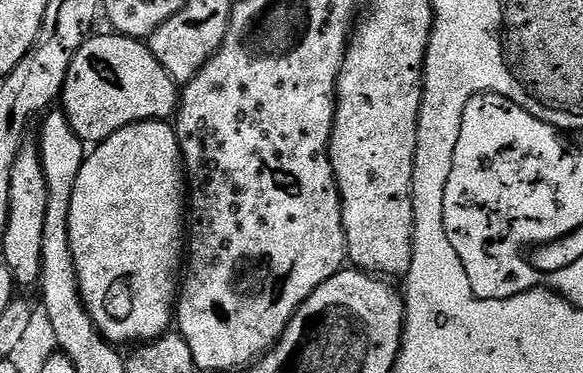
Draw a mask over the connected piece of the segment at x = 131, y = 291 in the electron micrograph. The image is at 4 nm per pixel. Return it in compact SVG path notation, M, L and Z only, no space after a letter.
M146 120L145 122L137 122L125 126L121 130L117 130L117 134L113 134L109 139L103 141L101 144L94 145L86 153L83 165L81 166L81 174L77 174L77 186L73 186L73 202L70 206L69 216L69 232L70 232L70 246L73 250L73 262L77 266L77 278L79 279L79 293L83 296L83 304L87 308L87 313L91 316L91 321L95 323L96 328L99 329L101 335L107 339L108 342L116 346L124 346L123 344L131 344L130 346L138 345L140 342L150 342L159 339L168 331L167 328L172 327L173 317L177 312L177 297L181 291L181 269L185 264L185 169L183 167L183 155L179 149L177 142L177 134L174 127L170 123L161 120Z

